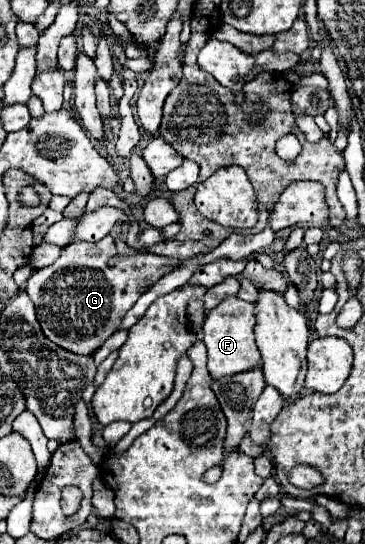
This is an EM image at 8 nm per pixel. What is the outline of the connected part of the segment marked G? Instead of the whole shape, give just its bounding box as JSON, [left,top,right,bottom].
[25,235,181,355]

